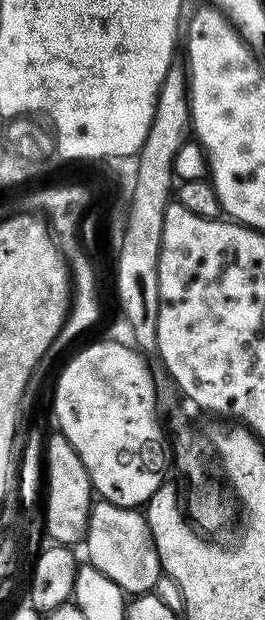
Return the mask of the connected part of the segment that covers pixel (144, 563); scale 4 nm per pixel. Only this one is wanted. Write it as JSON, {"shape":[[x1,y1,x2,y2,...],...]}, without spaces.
{"shape":[[104,501,94,502,89,510,89,531,83,540,84,547,89,554,87,563,105,574,126,596,150,594,162,577,159,553,140,510]]}

